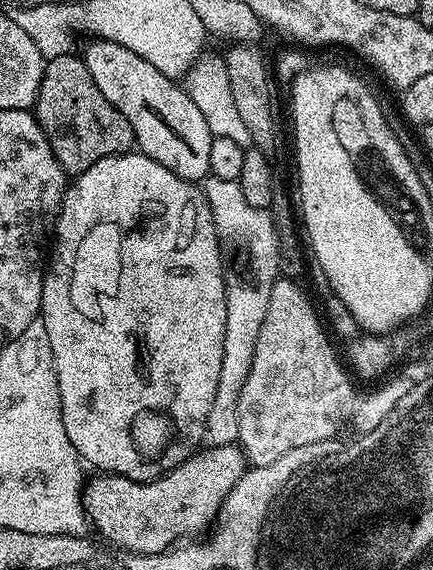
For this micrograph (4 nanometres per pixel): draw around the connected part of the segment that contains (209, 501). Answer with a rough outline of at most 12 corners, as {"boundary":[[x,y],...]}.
{"boundary":[[199,449],[150,482],[99,473],[82,507],[122,552],[198,536],[246,473]]}

